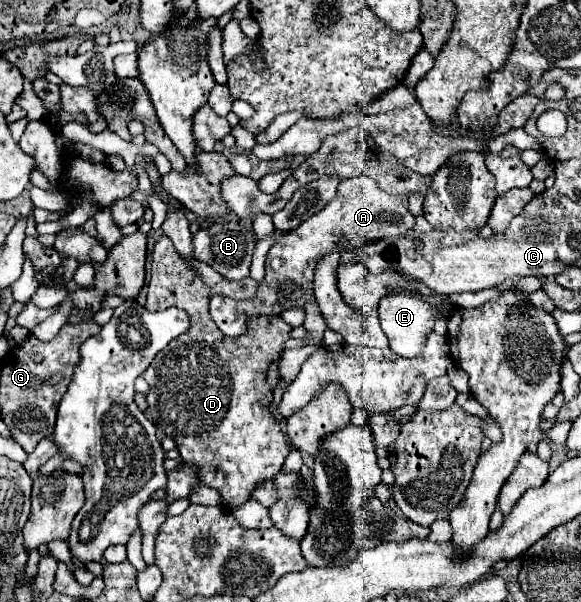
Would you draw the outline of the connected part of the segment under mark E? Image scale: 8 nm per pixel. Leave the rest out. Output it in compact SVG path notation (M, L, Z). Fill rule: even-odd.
M386 295L386 299L382 299L380 307L378 307L378 315L380 315L380 323L382 329L390 341L390 349L406 359L418 357L426 345L426 337L430 335L436 319L440 319L442 315L438 315L438 307L428 303L428 301L420 301L416 297L408 297L408 295Z

